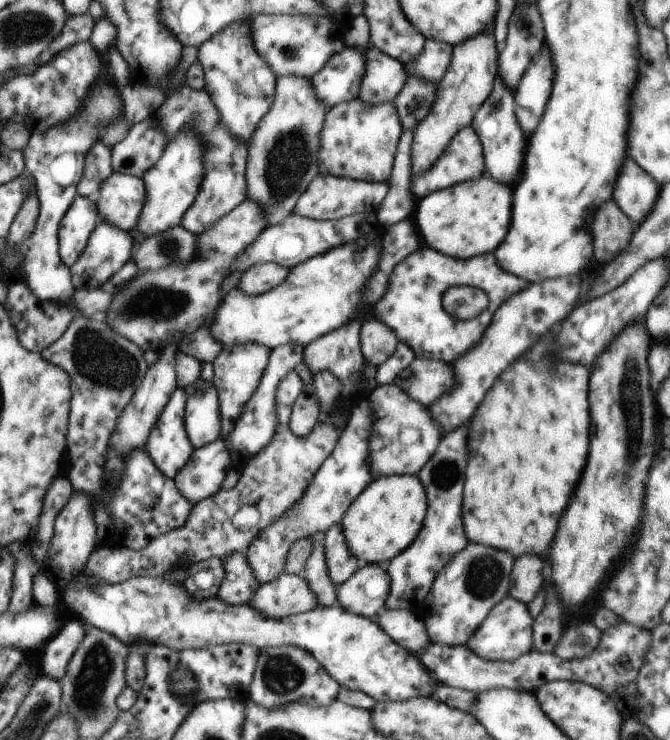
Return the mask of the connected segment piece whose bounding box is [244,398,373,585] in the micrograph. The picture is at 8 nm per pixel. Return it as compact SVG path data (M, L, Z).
M358 399L354 402L350 420L343 428L333 452L326 457L308 483L301 500L298 499L250 541L250 546L244 553L247 555L254 578L260 585L269 583L285 572L289 550L297 540L322 537L330 527L338 524L346 514L347 508L373 480L369 469L369 434L373 423L371 412L368 399Z

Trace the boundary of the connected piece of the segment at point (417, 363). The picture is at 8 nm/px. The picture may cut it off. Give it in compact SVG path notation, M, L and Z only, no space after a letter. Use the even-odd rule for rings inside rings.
M416 358L398 378L396 384L416 402L428 406L452 384L452 368L438 360Z

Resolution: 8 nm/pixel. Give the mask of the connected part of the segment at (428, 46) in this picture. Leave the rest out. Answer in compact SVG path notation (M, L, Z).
M425 39L425 46L422 52L410 65L404 65L407 76L416 74L428 82L438 82L442 80L452 56L452 46L444 42L434 42Z

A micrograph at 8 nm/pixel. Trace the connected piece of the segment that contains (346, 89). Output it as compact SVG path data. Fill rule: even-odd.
M346 47L313 74L309 81L317 99L331 109L359 96L364 73L365 52L359 53Z

